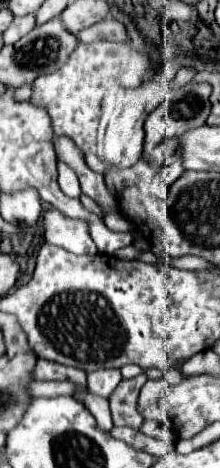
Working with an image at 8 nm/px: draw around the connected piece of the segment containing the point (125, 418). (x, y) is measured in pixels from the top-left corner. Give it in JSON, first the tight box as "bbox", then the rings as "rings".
{"bbox":[110,374,148,428],"rings":[[[144,374],[130,380],[122,380],[114,394],[110,396],[110,412],[116,426],[140,428],[142,414],[138,412],[138,394],[146,380],[148,378]]]}

